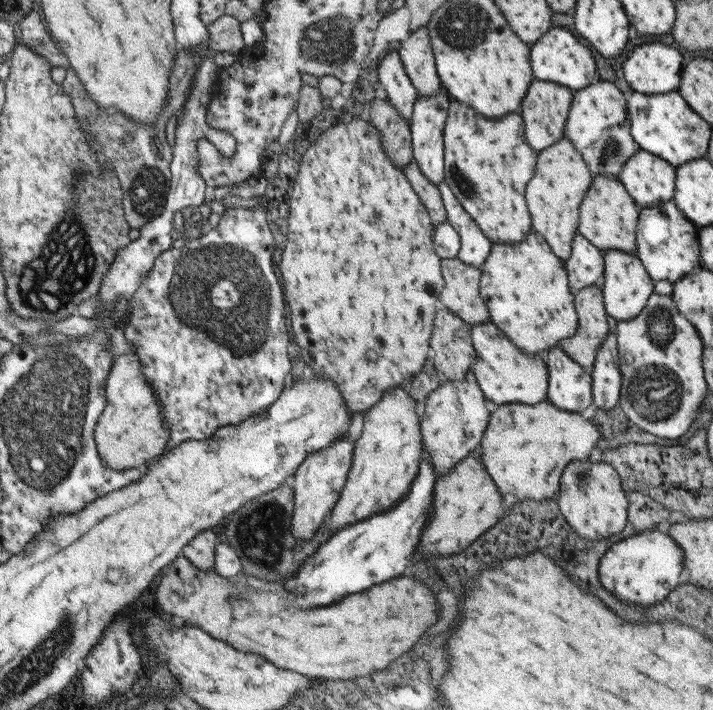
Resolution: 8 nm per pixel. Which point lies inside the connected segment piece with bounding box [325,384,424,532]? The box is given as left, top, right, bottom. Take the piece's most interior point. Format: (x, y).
(386, 458)

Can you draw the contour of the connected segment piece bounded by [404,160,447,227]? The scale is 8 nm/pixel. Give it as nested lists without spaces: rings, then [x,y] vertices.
[[[414,160],[407,164],[407,168],[404,171],[408,181],[410,181],[410,185],[420,197],[420,201],[426,205],[432,220],[432,226],[436,227],[436,225],[446,222],[446,209],[444,208],[444,201],[442,201],[438,185],[424,176],[424,173],[420,171],[420,167],[418,167],[418,163]]]

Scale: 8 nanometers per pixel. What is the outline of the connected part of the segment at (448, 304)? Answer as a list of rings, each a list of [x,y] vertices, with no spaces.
[[[442,258],[445,287],[439,305],[450,309],[469,325],[486,323],[489,310],[480,296],[480,267],[464,264],[456,258]]]

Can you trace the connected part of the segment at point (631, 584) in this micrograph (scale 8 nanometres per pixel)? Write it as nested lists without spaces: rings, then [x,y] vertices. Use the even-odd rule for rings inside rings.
[[[652,527],[613,544],[600,562],[600,582],[624,602],[654,604],[663,601],[683,581],[684,551],[662,530]]]

